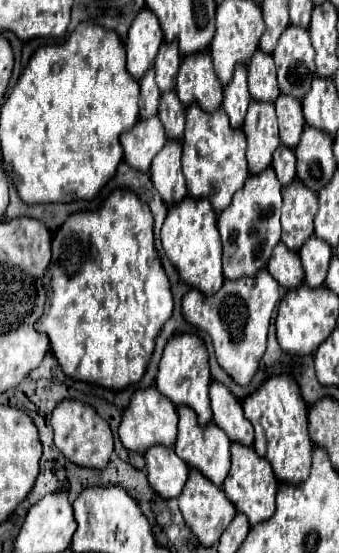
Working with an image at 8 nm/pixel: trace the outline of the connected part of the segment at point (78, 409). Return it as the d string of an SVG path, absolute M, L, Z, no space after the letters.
M63 400L53 410L51 426L55 432L55 446L63 452L63 456L79 466L87 468L105 468L113 454L113 434L109 424L95 412L93 406L83 404L79 400Z

